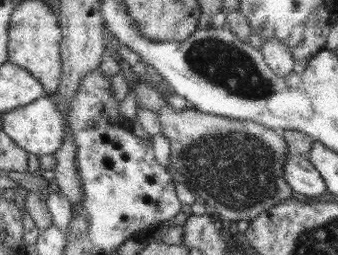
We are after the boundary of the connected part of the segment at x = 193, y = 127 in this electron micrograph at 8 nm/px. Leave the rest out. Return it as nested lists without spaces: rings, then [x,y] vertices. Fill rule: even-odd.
[[[142,77],[131,85],[130,92],[136,95],[140,109],[147,108],[155,112],[162,125],[161,138],[170,141],[171,170],[178,178],[190,180],[190,191],[197,198],[208,204],[217,219],[226,219],[232,223],[239,220],[250,221],[258,214],[270,209],[273,205],[281,204],[290,197],[291,188],[283,178],[284,162],[286,161],[286,143],[279,132],[274,132],[262,123],[242,119],[208,114],[196,108],[174,110],[168,103],[168,98],[162,96],[156,88],[148,86]]]

